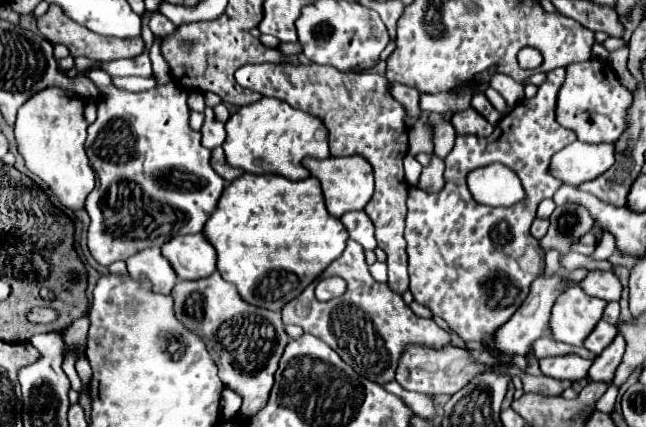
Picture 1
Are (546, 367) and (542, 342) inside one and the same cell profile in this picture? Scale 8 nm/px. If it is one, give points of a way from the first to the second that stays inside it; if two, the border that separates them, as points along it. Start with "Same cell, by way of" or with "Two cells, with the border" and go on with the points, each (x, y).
Two cells, with the border (540, 360), (547, 357), (554, 357), (569, 353), (579, 354), (583, 357), (586, 357), (587, 359), (594, 359)

